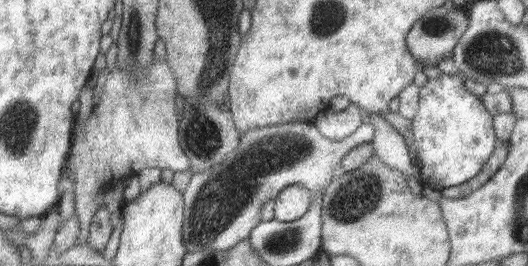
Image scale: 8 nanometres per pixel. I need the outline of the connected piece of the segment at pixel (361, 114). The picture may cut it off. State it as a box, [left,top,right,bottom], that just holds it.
[313,103,367,141]

